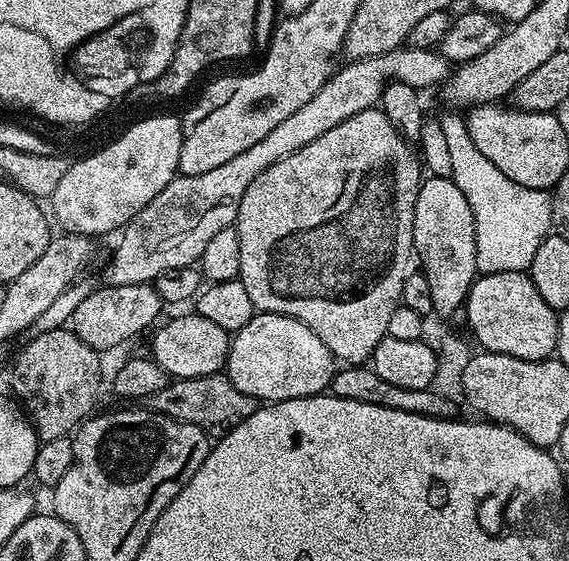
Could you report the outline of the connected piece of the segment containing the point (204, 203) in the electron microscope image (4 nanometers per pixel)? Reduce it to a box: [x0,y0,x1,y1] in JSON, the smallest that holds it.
[102,46,451,286]

